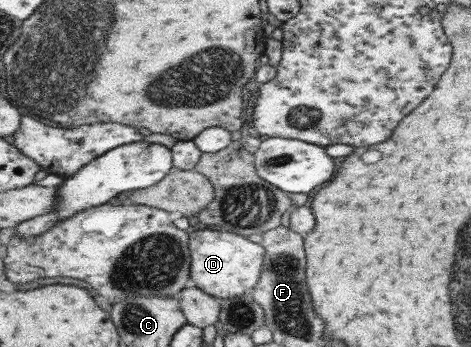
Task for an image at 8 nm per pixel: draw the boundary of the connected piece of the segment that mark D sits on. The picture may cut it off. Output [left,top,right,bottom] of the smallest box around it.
[190,228,265,299]

